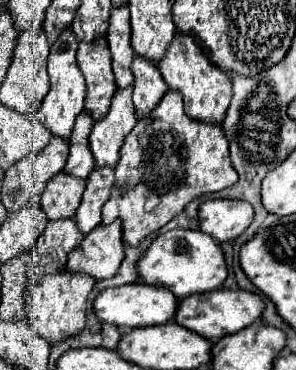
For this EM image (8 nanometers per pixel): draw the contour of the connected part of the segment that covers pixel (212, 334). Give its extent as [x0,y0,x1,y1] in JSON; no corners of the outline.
[174,288,264,342]

